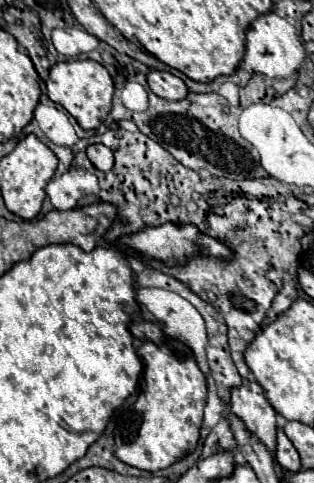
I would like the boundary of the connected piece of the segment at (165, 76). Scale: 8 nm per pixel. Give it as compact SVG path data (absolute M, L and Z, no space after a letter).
M152 70L148 74L148 86L156 96L164 100L184 100L188 96L188 86L184 84L184 80L170 72Z

